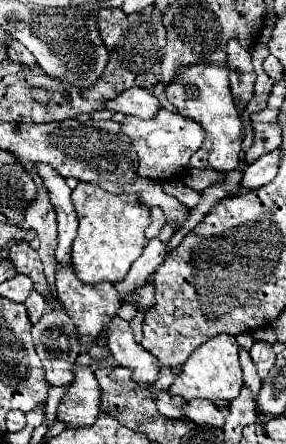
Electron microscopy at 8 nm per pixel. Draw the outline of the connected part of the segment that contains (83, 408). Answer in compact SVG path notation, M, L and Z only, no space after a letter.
M75 365L75 381L63 395L57 419L65 423L65 427L89 427L95 423L99 415L99 383L93 375L91 367Z

